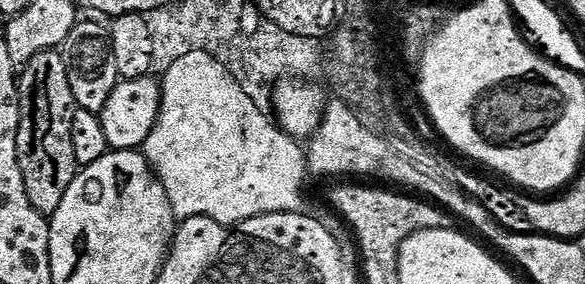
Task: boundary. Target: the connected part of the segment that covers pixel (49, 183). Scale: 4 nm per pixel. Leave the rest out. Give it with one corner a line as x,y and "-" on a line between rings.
49,51
34,55
34,59
23,66
18,84
18,163
22,167
22,179
26,183
26,195
30,195
30,203
38,212
51,215
58,211
62,195
66,195
78,172
74,159
74,143
70,143
70,119
77,103
70,91
63,52

